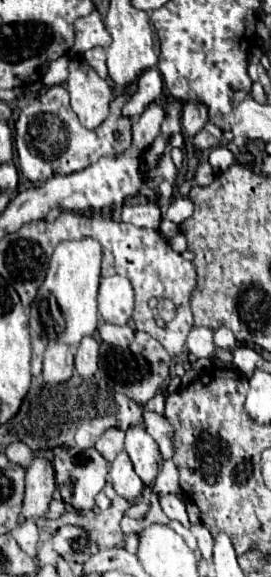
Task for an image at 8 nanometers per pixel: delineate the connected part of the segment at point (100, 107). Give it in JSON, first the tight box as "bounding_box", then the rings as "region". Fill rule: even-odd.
{"bounding_box":[66,57,114,129],"region":[[[74,57],[70,61],[66,89],[70,93],[72,111],[84,127],[94,129],[106,119],[110,101],[114,99],[112,87],[106,79],[98,77],[98,73],[82,57]]]}

